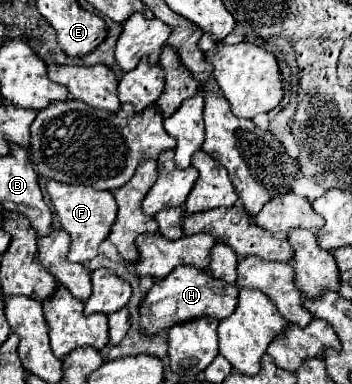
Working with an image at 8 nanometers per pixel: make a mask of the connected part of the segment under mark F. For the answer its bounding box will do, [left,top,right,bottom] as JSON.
[48,180,118,264]

